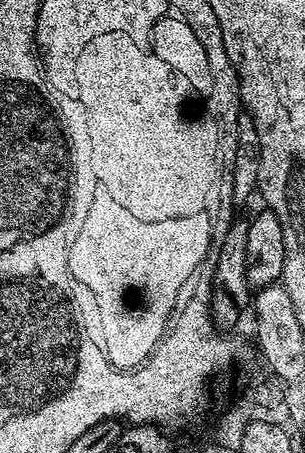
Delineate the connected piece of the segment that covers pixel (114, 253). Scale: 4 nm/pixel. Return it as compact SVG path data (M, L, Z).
M97 174L97 202L93 202L93 210L89 210L89 222L85 222L85 230L81 230L81 238L77 238L77 246L73 246L73 270L93 286L91 302L97 305L97 322L101 325L99 341L107 360L118 370L131 370L141 365L158 342L161 341L173 316L173 305L179 296L179 288L183 280L199 268L203 259L210 257L211 224L204 216L187 215L181 222L165 222L164 226L141 226L141 222L133 222L121 206L113 206L109 198L109 186L101 182L101 174Z

